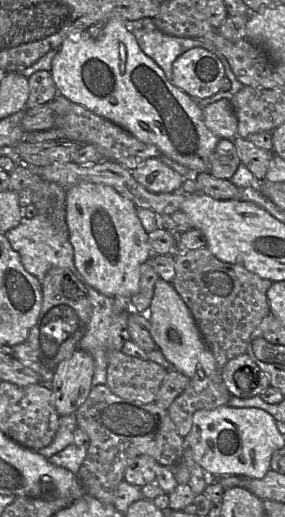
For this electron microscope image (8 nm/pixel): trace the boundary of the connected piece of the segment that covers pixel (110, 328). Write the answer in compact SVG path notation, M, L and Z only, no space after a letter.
M87 286L87 292L91 316L78 346L94 359L93 386L104 385L107 353L121 350L125 339L128 339L129 313L115 313L112 297L107 297L90 286Z

